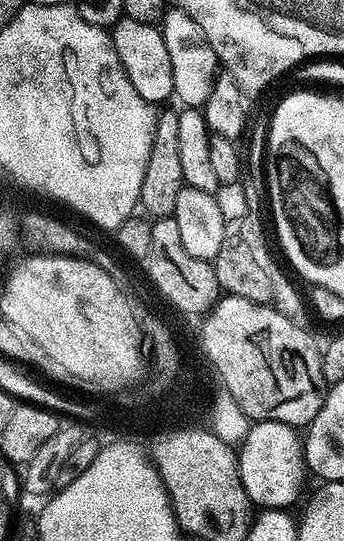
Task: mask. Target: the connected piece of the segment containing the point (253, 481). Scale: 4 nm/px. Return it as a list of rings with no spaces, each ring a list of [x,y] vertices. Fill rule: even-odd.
[[[257,420],[238,448],[240,481],[249,501],[264,510],[288,510],[300,496],[300,487],[306,477],[304,445],[297,429],[282,422]],[[241,447],[241,448],[240,448]]]

